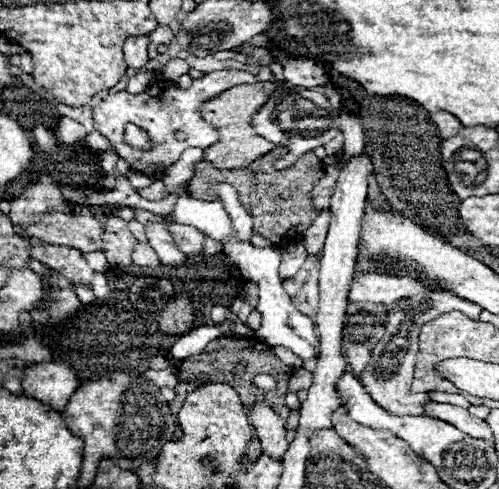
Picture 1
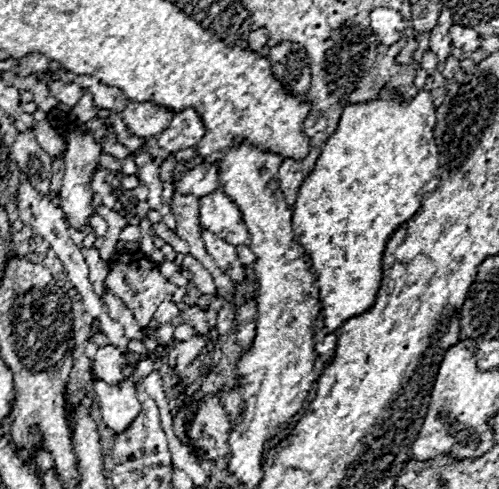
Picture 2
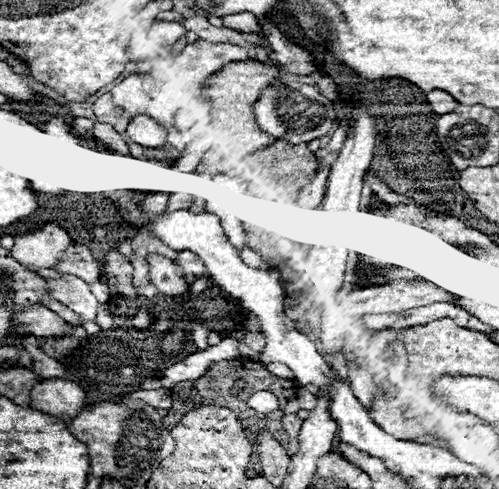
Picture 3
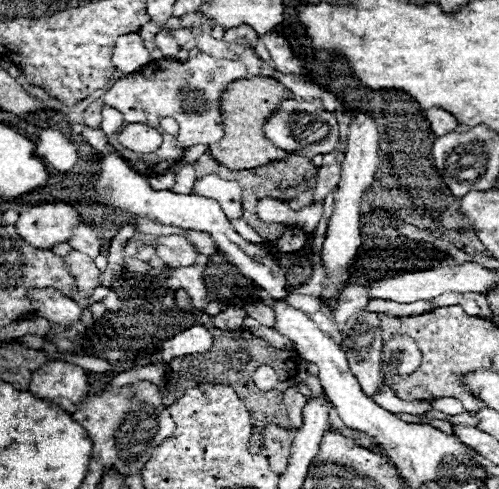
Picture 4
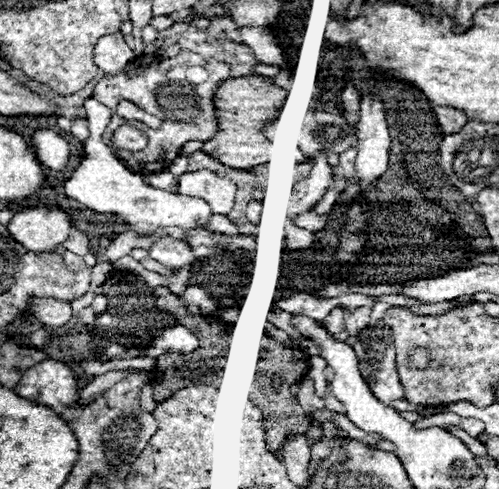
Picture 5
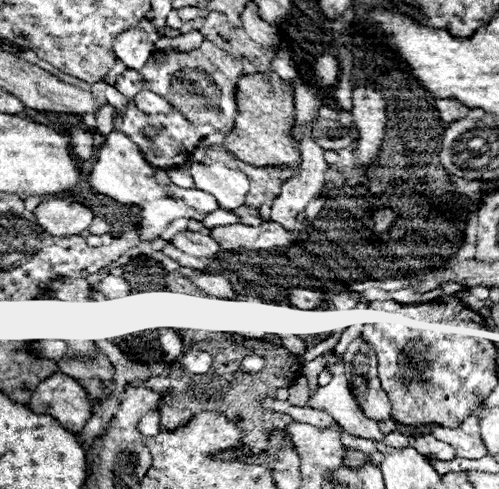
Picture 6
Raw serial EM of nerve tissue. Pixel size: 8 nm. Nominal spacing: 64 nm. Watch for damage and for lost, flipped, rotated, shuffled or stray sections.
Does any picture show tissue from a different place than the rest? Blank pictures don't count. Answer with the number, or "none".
2

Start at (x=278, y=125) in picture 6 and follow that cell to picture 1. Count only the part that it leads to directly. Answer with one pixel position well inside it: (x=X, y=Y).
(x=238, y=148)

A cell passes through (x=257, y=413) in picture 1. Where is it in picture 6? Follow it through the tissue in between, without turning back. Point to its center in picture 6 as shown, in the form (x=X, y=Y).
(x=287, y=467)

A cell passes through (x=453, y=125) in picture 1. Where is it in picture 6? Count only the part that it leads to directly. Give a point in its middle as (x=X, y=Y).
(x=450, y=110)

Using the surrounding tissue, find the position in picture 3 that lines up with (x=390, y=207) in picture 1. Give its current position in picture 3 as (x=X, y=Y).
(x=387, y=187)

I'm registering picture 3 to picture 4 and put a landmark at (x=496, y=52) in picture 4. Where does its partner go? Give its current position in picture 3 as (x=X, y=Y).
(x=495, y=34)

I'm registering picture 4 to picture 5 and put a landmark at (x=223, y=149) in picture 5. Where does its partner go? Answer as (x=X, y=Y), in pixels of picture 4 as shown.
(x=234, y=150)

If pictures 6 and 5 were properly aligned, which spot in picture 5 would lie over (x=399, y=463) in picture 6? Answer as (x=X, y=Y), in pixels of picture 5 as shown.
(x=420, y=447)

